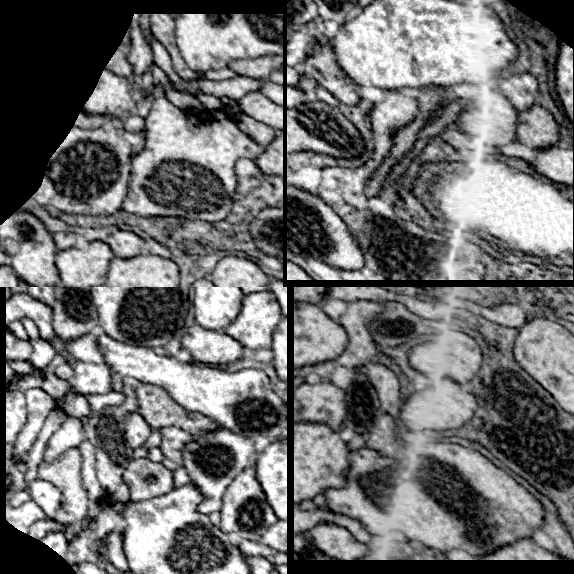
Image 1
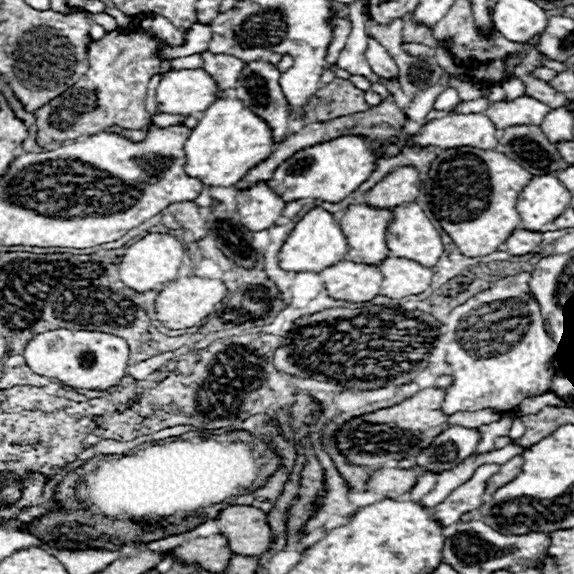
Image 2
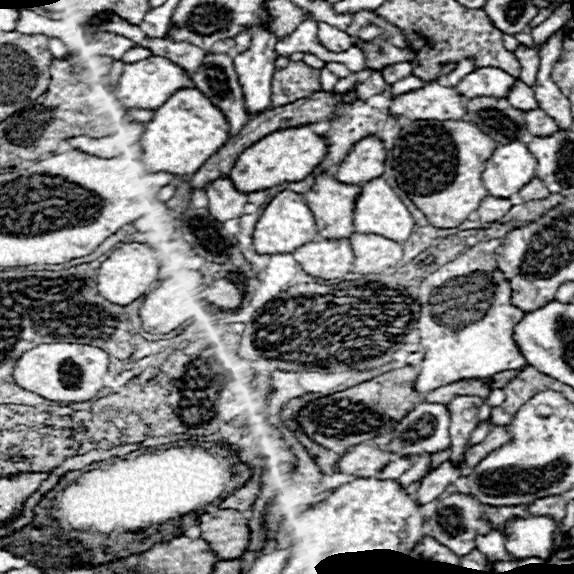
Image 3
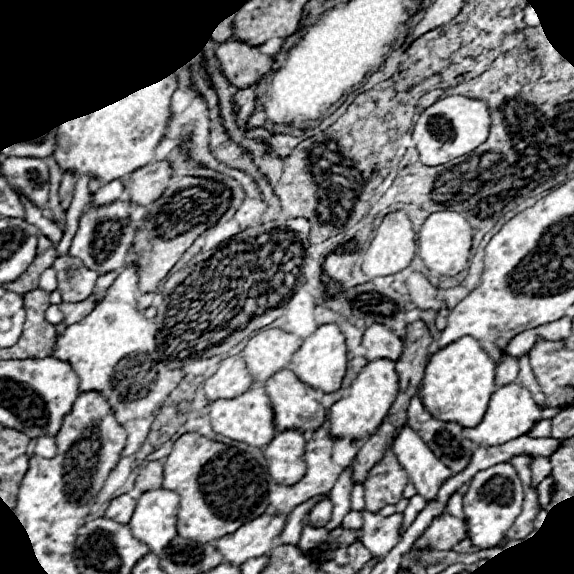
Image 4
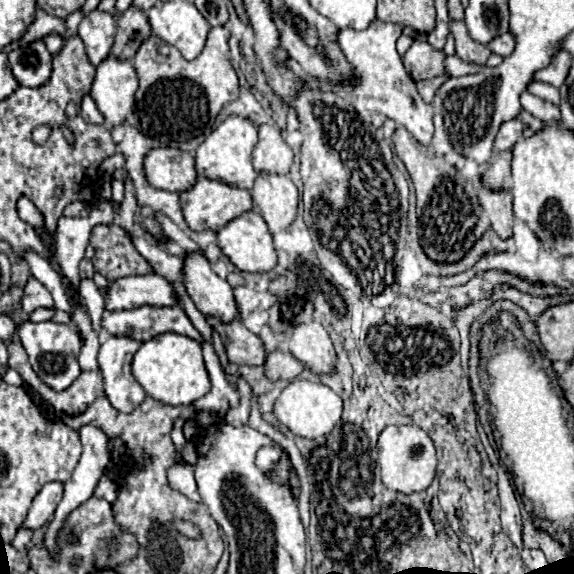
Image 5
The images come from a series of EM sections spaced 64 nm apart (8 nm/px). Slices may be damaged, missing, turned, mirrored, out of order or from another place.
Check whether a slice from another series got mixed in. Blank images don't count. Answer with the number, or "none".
none

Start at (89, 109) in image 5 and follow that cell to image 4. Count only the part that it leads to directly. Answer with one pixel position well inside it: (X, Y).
(250, 569)

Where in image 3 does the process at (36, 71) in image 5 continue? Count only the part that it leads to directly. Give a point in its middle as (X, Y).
(512, 10)

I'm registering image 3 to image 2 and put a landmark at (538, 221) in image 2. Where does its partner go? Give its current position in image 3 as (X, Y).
(505, 189)

